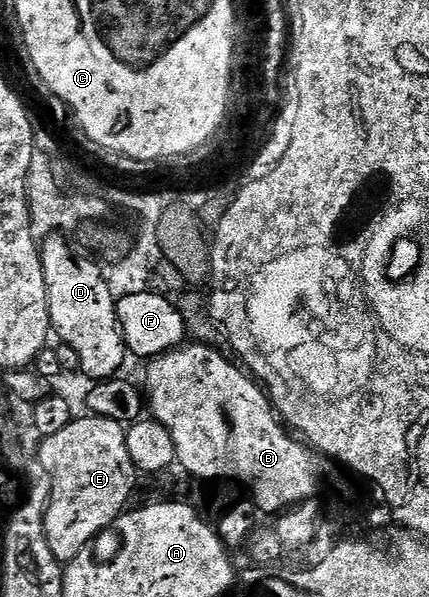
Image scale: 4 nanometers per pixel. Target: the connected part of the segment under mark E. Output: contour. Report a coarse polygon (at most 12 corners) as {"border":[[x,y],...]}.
{"border":[[127,427],[42,438],[47,542],[62,564],[131,505]]}

